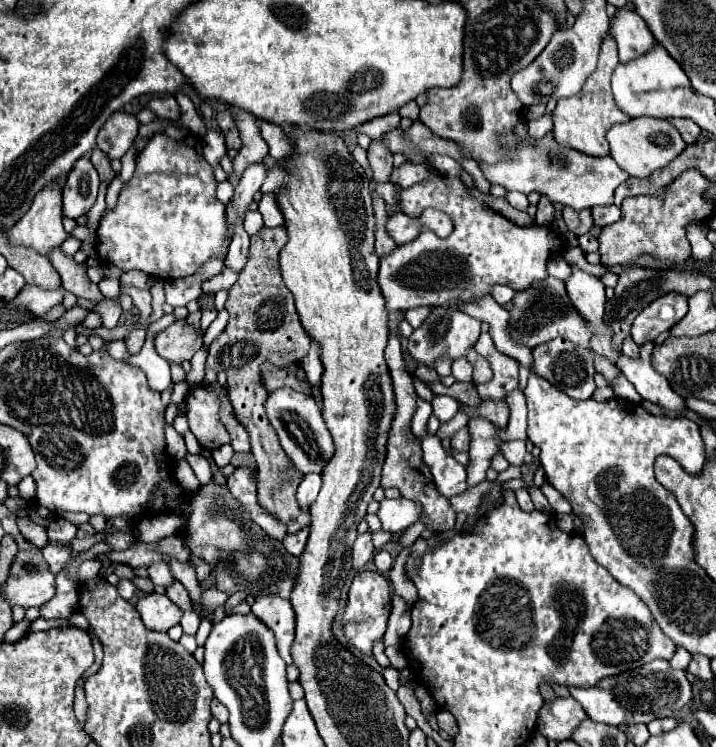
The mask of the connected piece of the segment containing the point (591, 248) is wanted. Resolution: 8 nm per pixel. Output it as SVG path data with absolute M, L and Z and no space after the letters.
M584 234L578 236L578 246L588 254L588 252L596 252L598 250L598 240L592 234Z

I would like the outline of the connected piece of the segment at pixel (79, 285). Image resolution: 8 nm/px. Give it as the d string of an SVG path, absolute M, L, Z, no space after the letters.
M58 248L58 250L54 250L54 254L50 254L48 260L52 262L52 266L62 276L62 286L68 292L72 292L78 298L88 298L88 300L102 300L104 298L102 292L98 290L98 286L94 282L90 282L82 264L78 264L72 256L64 254Z

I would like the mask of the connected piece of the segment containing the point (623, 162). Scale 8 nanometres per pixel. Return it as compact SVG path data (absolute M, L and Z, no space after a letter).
M650 116L632 118L626 124L616 124L608 130L606 138L610 144L610 154L618 162L618 166L626 170L630 176L638 176L638 178L646 178L654 170L662 170L686 148L686 142L668 120L650 118Z

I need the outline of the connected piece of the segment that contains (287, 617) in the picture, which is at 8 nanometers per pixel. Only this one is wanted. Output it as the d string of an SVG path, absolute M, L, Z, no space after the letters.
M262 594L252 604L252 612L274 632L278 642L278 652L286 660L286 664L293 663L290 656L290 644L294 640L294 610L292 604L278 594Z

